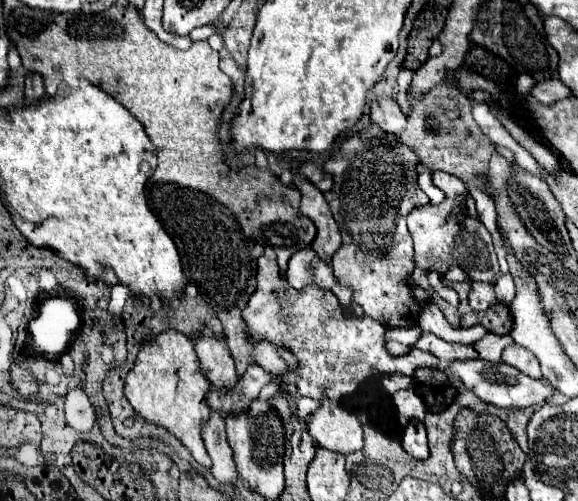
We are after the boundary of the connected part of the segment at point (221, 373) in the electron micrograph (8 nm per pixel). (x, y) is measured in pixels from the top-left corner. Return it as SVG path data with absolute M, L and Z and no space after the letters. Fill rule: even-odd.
M204 330L194 340L194 350L200 358L200 368L216 390L232 390L238 382L234 360L226 342L218 342L210 330Z

